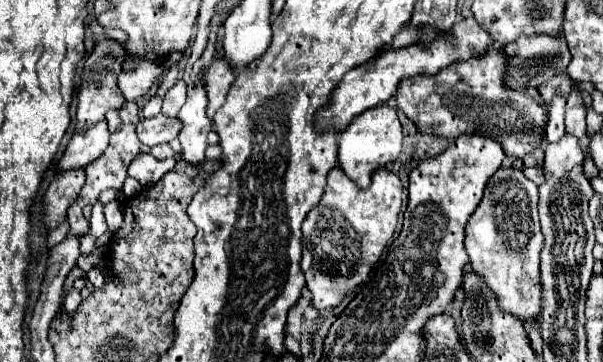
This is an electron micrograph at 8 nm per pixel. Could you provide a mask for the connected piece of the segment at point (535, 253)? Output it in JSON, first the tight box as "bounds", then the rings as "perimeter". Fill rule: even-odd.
{"bounds":[466,168,544,326],"perimeter":[[[500,168],[488,180],[484,198],[466,224],[466,252],[472,272],[494,292],[502,312],[516,316],[528,326],[542,318],[540,252],[544,248],[544,236],[536,208],[538,198],[538,186],[530,182],[522,170]]]}

